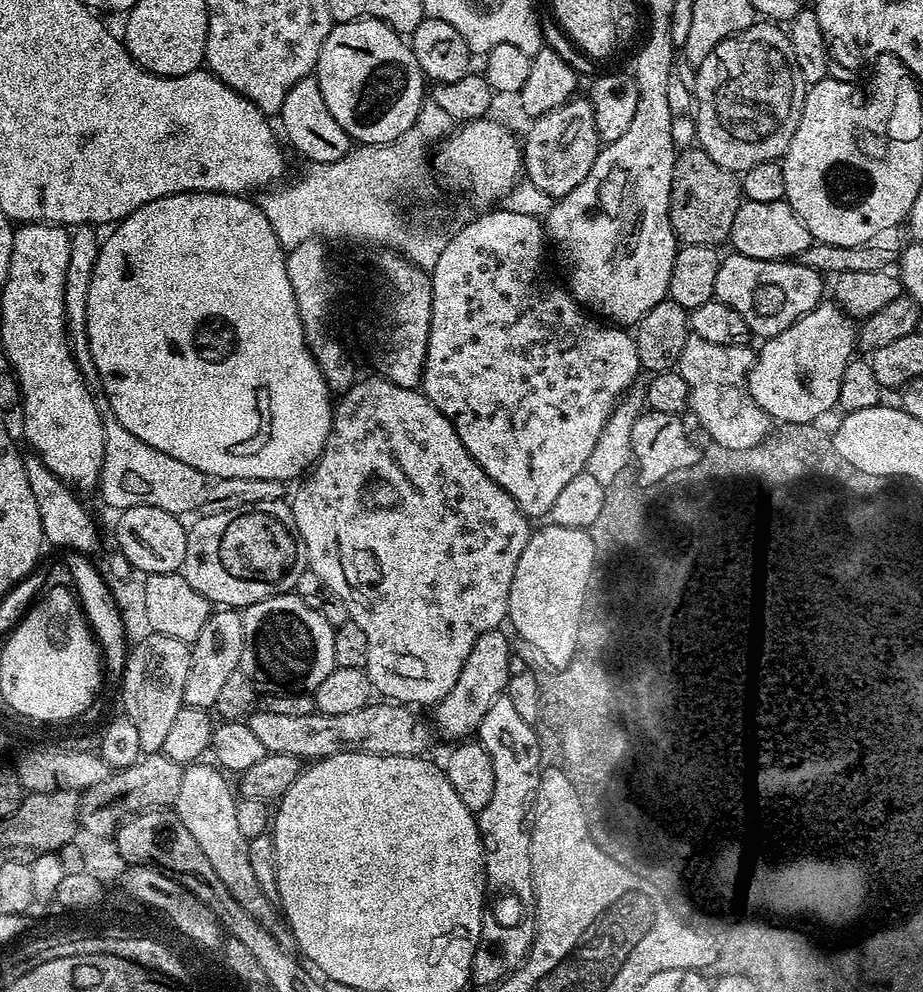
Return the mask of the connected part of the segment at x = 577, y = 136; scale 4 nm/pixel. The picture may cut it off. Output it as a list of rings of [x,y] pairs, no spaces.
[[[573,98],[562,106],[550,110],[546,114],[535,117],[528,128],[528,133],[522,136],[522,172],[530,183],[538,186],[545,194],[559,198],[570,194],[586,174],[590,174],[590,166],[594,166],[594,158],[598,158],[602,141],[598,134],[598,126],[594,126],[594,110],[591,99]]]

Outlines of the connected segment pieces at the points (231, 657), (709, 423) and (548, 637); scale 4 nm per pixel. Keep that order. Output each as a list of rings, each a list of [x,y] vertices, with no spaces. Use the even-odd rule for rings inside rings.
[[[216,610],[209,616],[206,626],[202,626],[202,634],[191,641],[192,661],[190,674],[186,677],[184,703],[189,708],[215,709],[218,694],[222,685],[240,668],[242,646],[246,642],[244,618],[236,610]]]
[[[689,335],[678,371],[688,387],[688,408],[708,431],[713,445],[730,450],[746,450],[758,446],[773,431],[774,421],[754,402],[748,389],[748,369],[756,360],[756,352],[748,344],[718,346],[706,338]]]
[[[551,522],[545,524],[545,528],[537,527],[533,531],[526,550],[522,550],[522,558],[518,558],[514,582],[510,582],[507,619],[510,624],[512,620],[513,630],[534,651],[540,652],[549,669],[559,670],[567,669],[576,656],[586,597],[596,572],[596,547],[591,531]]]

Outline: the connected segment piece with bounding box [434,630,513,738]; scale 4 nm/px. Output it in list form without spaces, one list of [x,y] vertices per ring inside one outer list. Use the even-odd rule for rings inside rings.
[[[503,631],[487,632],[474,642],[474,650],[470,650],[470,658],[466,658],[466,666],[462,668],[462,674],[458,676],[458,682],[454,684],[454,690],[446,694],[434,706],[436,712],[435,727],[444,736],[460,736],[456,738],[468,738],[479,729],[482,718],[486,718],[486,710],[494,706],[494,702],[500,696],[505,695],[508,686],[508,677],[512,675],[510,658],[513,653],[508,649],[508,640],[503,636]]]

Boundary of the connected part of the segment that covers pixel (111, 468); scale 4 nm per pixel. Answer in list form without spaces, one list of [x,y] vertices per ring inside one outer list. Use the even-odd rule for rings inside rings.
[[[97,391],[95,398],[104,427],[104,461],[98,492],[104,495],[110,507],[123,510],[134,506],[158,506],[158,510],[185,514],[205,503],[209,481],[204,473],[194,470],[194,466],[186,466],[186,462],[178,462],[178,458],[170,458],[170,454],[154,450],[154,446],[146,446],[146,442],[130,434],[130,430],[114,418],[114,410],[110,410],[104,391]]]

